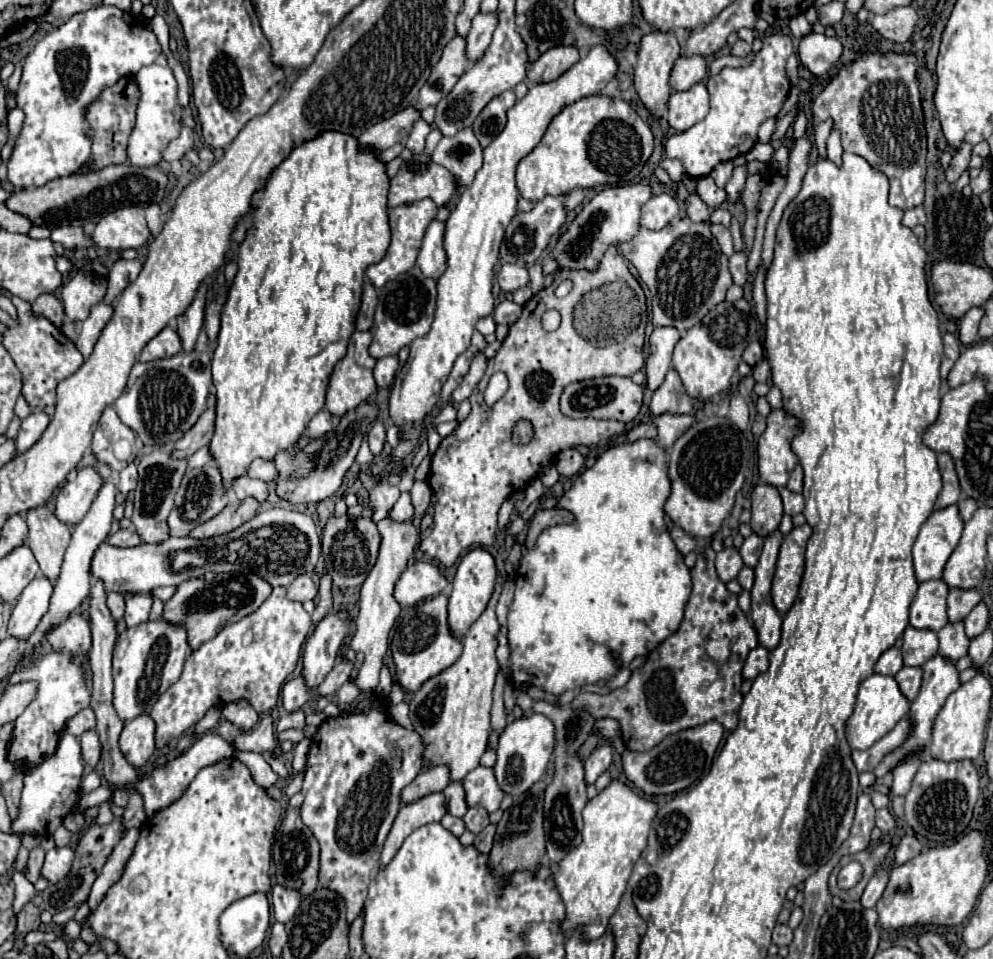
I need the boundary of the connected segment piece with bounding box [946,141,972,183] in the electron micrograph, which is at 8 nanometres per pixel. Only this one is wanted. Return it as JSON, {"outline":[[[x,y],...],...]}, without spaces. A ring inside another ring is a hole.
{"outline":[[[964,141],[964,143],[956,149],[956,153],[954,153],[954,157],[952,157],[952,163],[950,163],[948,171],[946,171],[946,179],[948,179],[950,183],[954,183],[964,169],[968,169],[970,155],[972,155],[972,145],[970,145],[968,141]]]}

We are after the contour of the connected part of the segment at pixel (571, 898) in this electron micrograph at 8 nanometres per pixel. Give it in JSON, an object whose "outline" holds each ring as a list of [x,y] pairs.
{"outline":[[[612,779],[604,791],[586,803],[582,811],[582,843],[572,851],[572,855],[562,859],[554,873],[558,893],[566,905],[566,921],[562,923],[564,931],[580,927],[588,939],[596,939],[606,931],[608,919],[616,911],[626,889],[632,867],[646,847],[648,829],[656,811],[658,805],[654,801],[642,797],[620,779]]]}

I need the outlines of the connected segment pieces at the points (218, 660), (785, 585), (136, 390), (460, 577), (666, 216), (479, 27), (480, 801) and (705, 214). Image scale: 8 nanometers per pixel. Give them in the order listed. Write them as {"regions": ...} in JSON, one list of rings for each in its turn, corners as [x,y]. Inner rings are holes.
{"regions":[[[[274,587],[270,597],[254,613],[242,617],[236,623],[226,625],[214,639],[202,643],[198,649],[190,653],[178,681],[158,697],[158,701],[150,711],[150,717],[156,723],[156,745],[164,747],[170,739],[182,735],[188,727],[196,725],[210,707],[222,707],[226,703],[232,703],[234,699],[248,699],[260,715],[272,711],[278,703],[278,695],[284,681],[296,669],[296,663],[300,659],[300,649],[306,635],[310,633],[310,627],[312,619],[304,611],[302,603],[290,601],[286,597],[286,587]]],[[[804,523],[800,527],[794,527],[782,541],[772,581],[772,601],[780,615],[784,615],[792,607],[798,595],[798,585],[804,573],[804,551],[810,535],[812,527]]],[[[200,351],[178,353],[166,359],[154,359],[148,363],[136,361],[128,385],[122,395],[114,401],[114,409],[122,423],[126,423],[146,447],[170,447],[178,441],[206,409],[206,397],[210,393],[212,373],[210,355]]],[[[476,547],[476,549],[468,551],[462,557],[462,561],[456,569],[456,575],[452,579],[452,595],[450,595],[450,603],[448,603],[448,623],[456,637],[462,637],[468,631],[468,627],[482,615],[482,611],[486,609],[486,603],[494,591],[494,583],[496,583],[494,557],[484,547]]],[[[654,195],[648,203],[642,205],[640,225],[648,229],[662,229],[678,215],[678,203],[672,195]]],[[[498,11],[478,13],[474,17],[470,33],[468,33],[468,49],[466,49],[470,61],[478,59],[478,55],[482,55],[482,51],[486,51],[496,25],[498,25]]],[[[478,765],[474,771],[470,771],[466,775],[464,789],[466,789],[468,805],[482,805],[488,813],[496,811],[504,797],[502,789],[498,787],[498,781],[494,777],[494,771],[490,767],[482,767],[482,765]]],[[[684,175],[682,183],[688,189],[688,199],[686,199],[686,215],[688,215],[688,219],[692,219],[692,221],[710,221],[708,205],[696,193],[696,179]]]]}

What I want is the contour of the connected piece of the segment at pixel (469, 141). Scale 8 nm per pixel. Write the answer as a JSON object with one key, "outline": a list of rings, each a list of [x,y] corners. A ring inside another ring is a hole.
{"outline":[[[466,127],[452,137],[442,137],[436,151],[432,153],[432,161],[458,177],[460,195],[474,181],[476,171],[482,167],[482,147],[472,127]]]}

